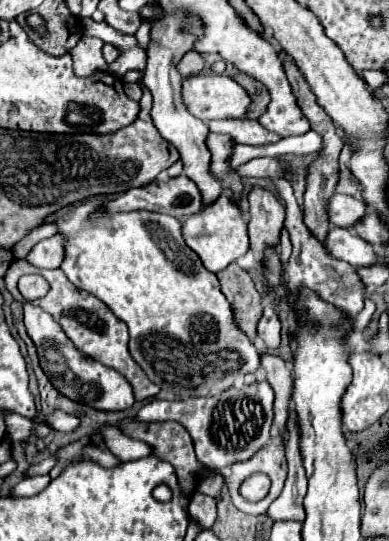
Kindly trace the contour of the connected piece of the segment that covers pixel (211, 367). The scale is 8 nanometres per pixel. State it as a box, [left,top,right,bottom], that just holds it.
[55,198,259,398]

